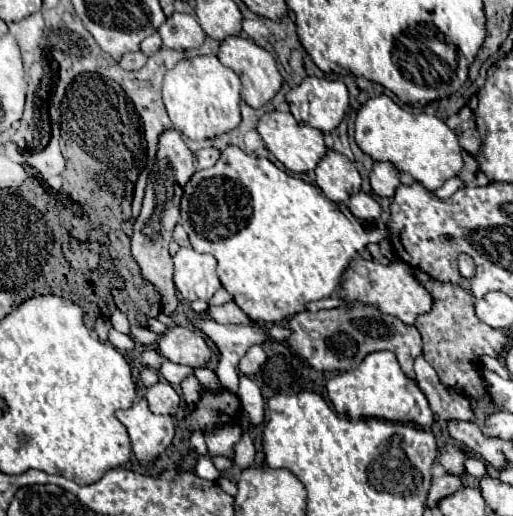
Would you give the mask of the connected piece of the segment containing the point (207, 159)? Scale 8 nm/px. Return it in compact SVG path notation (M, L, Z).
M206 147L206 149L200 149L200 151L196 153L196 161L198 161L198 165L200 165L202 169L214 167L218 159L220 159L220 151L214 149L214 147Z

